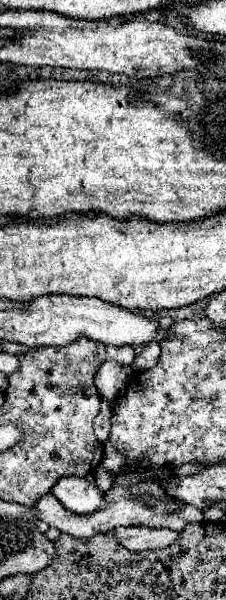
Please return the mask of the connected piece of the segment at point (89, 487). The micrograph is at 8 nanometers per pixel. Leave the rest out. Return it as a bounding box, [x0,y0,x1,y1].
[51,477,105,515]

